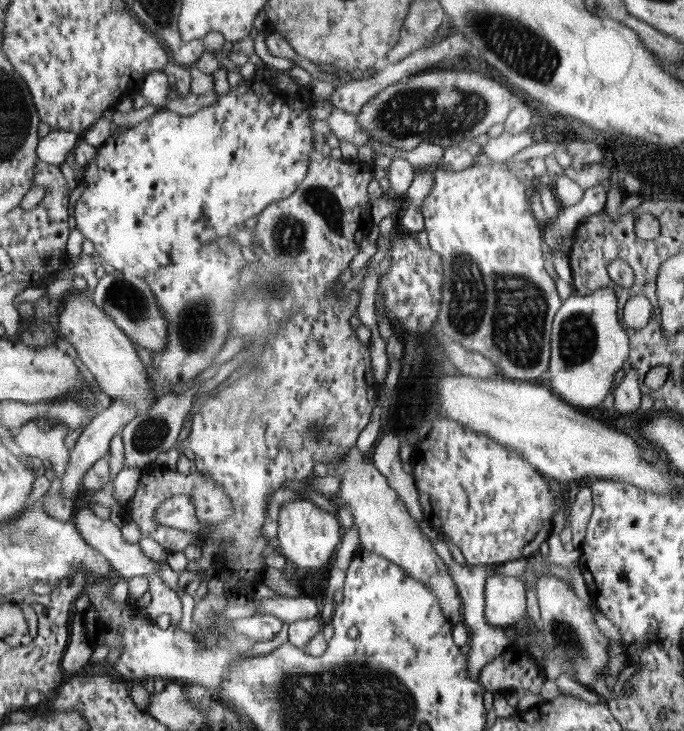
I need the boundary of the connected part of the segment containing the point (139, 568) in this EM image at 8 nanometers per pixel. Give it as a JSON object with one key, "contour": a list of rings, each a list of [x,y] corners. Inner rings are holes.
{"contour":[[[88,507],[78,510],[78,512],[72,517],[71,521],[80,531],[82,539],[85,539],[85,542],[88,543],[89,546],[94,547],[94,550],[98,550],[100,554],[106,557],[106,560],[110,562],[110,566],[112,566],[115,571],[116,577],[129,580],[136,576],[149,576],[150,574],[158,575],[162,562],[155,562],[148,556],[145,556],[142,553],[139,544],[129,544],[128,542],[125,542],[124,538],[122,538],[120,528],[112,523],[110,519],[102,520],[98,518],[94,514],[94,511]]]}

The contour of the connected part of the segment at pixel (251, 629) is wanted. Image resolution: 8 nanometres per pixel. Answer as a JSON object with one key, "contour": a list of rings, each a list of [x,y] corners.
{"contour":[[[261,613],[229,622],[229,626],[236,633],[245,634],[256,641],[272,640],[280,631],[282,624],[281,620],[276,616],[272,614],[262,615]]]}

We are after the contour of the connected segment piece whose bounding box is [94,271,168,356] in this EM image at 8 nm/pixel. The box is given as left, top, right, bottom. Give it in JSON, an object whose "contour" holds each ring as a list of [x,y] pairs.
{"contour":[[[120,271],[106,274],[94,291],[94,300],[119,327],[122,327],[122,331],[125,331],[130,339],[140,344],[142,348],[147,348],[153,356],[158,356],[165,349],[168,339],[168,322],[163,317],[156,297],[144,276],[126,276]]]}

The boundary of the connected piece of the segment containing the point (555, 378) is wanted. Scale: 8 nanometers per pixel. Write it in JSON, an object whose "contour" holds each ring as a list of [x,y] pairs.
{"contour":[[[610,288],[588,295],[570,295],[558,309],[553,326],[553,358],[547,379],[553,392],[558,392],[574,406],[598,406],[608,396],[614,372],[618,372],[630,354],[631,337],[618,322],[619,301]]]}

